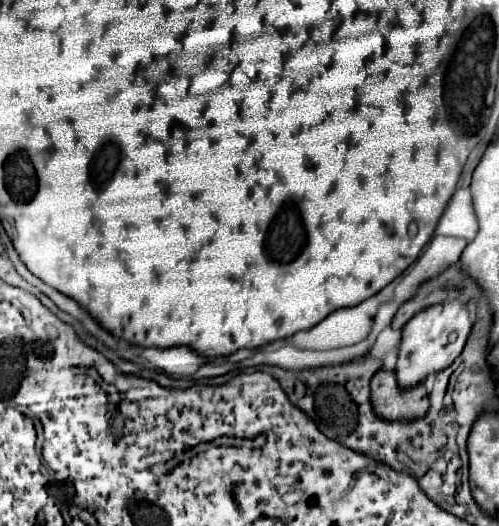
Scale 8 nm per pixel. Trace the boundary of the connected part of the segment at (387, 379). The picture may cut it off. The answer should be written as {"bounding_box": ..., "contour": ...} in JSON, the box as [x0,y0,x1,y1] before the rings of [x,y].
{"bounding_box":[370,371,428,421],"contour":[[[378,371],[370,385],[372,409],[386,421],[414,421],[428,413],[428,395],[424,385],[416,385],[408,391],[398,389],[396,375]]]}

